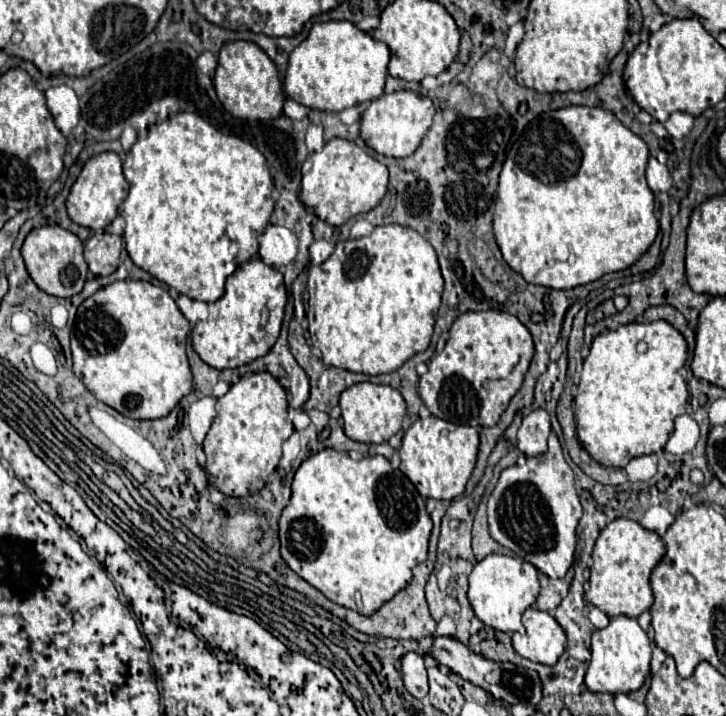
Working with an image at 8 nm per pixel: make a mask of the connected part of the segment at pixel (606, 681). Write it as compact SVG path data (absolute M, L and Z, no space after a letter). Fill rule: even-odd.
M615 616L609 626L603 630L595 630L591 638L591 662L585 674L585 686L591 692L633 692L639 690L649 674L651 662L651 640L647 632L637 624L637 618Z

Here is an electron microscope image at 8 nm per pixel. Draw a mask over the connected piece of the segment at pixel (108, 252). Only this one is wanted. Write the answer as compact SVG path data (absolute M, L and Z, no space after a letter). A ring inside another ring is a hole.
M113 234L91 236L84 246L84 258L87 260L88 269L95 276L109 276L119 266L119 254L123 248L123 238Z

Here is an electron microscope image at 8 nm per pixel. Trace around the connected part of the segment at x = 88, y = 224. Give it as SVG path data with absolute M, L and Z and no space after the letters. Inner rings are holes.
M115 152L97 154L85 162L81 174L77 176L69 192L69 198L67 198L69 218L79 226L89 228L91 232L101 232L117 218L119 206L125 200L127 192L129 192L129 184L121 170L121 158Z

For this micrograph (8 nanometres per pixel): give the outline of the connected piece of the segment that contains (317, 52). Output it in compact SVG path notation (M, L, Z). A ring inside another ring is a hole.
M317 22L311 26L309 36L289 54L285 94L311 110L339 112L383 94L387 62L387 44L373 40L373 36L359 30L353 22Z

